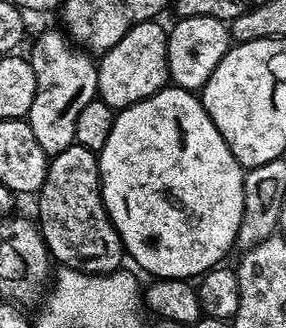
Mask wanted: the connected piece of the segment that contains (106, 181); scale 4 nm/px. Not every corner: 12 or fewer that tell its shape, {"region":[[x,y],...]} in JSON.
{"region":[[194,91],[97,152],[123,250],[194,280],[235,247],[245,169]]}

